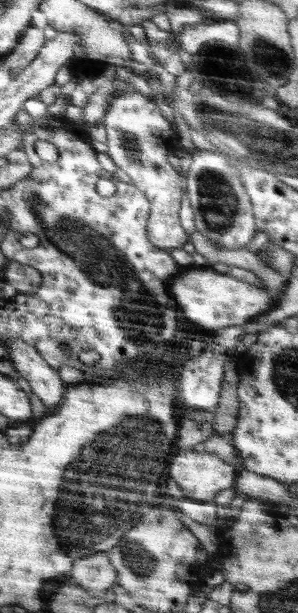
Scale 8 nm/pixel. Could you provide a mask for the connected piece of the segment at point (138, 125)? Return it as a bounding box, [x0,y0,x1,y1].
[102,89,189,250]

